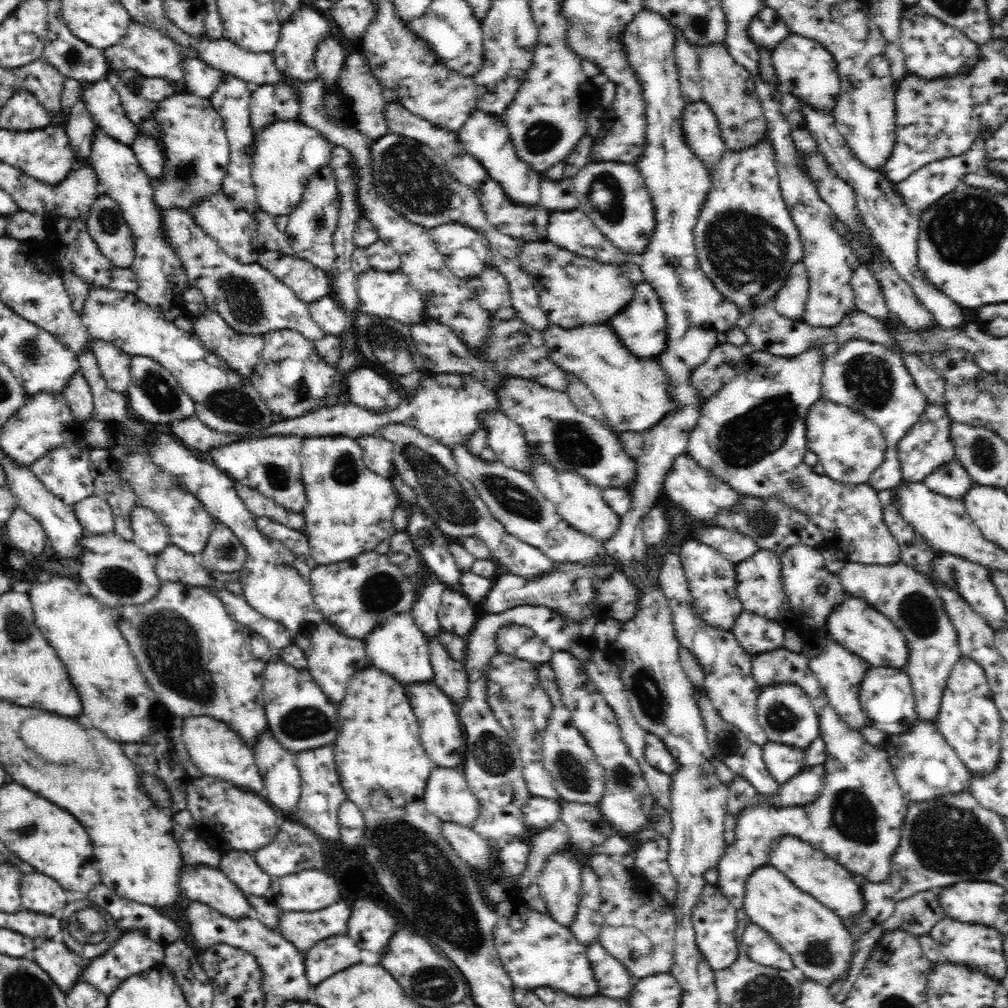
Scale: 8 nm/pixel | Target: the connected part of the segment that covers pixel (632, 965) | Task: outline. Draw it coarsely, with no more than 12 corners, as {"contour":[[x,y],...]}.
{"contour":[[592,855],[598,942],[634,980],[670,973],[673,904],[620,863]]}

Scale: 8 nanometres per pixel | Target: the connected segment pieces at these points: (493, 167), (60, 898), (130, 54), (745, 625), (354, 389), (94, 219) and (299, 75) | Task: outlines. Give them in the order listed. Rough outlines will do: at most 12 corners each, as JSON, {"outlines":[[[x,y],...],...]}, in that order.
{"outlines":[[[476,108],[457,135],[519,206],[542,174],[518,158],[500,117]],[[40,872],[24,876],[22,906],[59,915],[68,904],[62,885]],[[132,21],[104,51],[110,70],[174,81],[184,57],[166,32]],[[742,610],[731,631],[753,656],[784,647],[787,625]],[[358,368],[344,399],[372,411],[402,401],[380,373]],[[100,193],[84,220],[100,252],[129,269],[135,238],[118,203]],[[311,5],[282,22],[271,52],[278,71],[318,78],[318,42],[336,25]]]}

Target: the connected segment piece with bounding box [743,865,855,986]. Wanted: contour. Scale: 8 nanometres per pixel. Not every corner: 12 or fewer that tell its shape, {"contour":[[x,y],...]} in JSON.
{"contour":[[771,865],[746,880],[743,910],[830,986],[854,934]]}

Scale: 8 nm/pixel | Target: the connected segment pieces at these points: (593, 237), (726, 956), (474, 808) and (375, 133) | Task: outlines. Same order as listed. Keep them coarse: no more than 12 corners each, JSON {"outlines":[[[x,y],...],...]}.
{"outlines":[[[580,210],[551,211],[546,240],[604,264],[634,263]],[[705,885],[692,912],[696,945],[716,972],[738,956],[737,909]],[[434,767],[422,803],[472,828],[479,800],[461,767]],[[360,49],[347,56],[338,84],[352,102],[354,127],[386,136],[388,102]]]}

